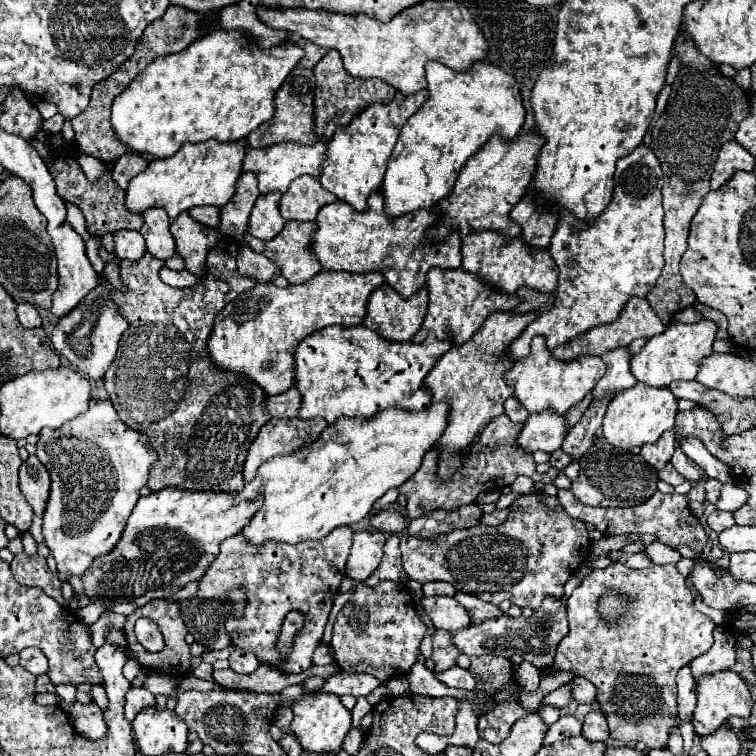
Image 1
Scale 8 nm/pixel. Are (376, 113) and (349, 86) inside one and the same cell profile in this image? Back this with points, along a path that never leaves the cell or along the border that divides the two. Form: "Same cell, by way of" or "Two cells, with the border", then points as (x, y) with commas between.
Two cells, with the border (327, 142), (332, 140), (333, 132), (340, 125), (348, 125), (358, 113), (363, 112), (372, 103), (392, 101), (397, 91)

